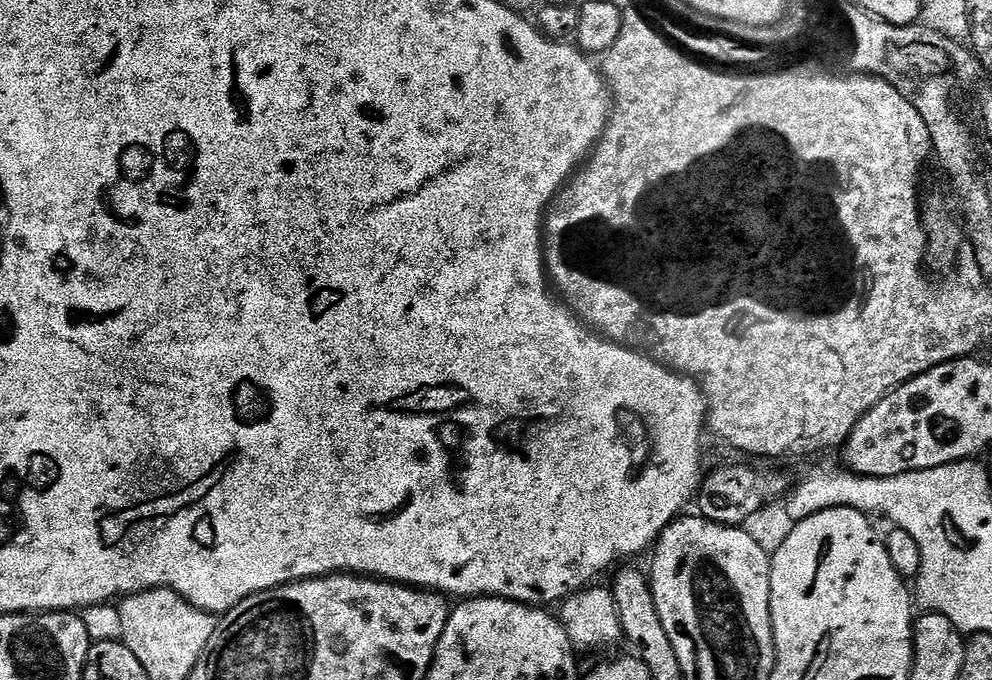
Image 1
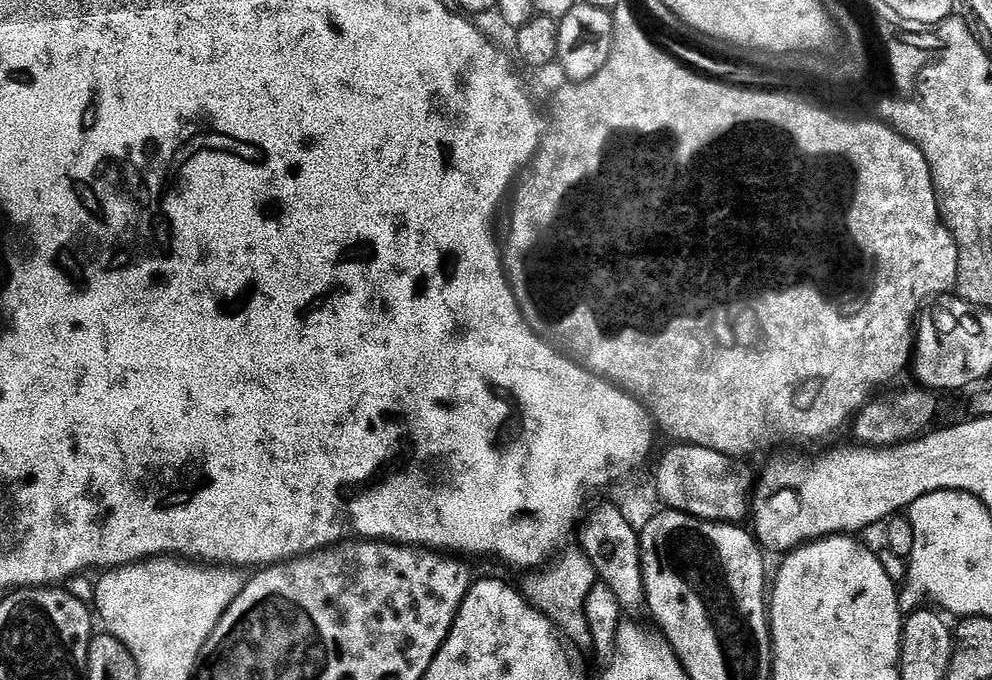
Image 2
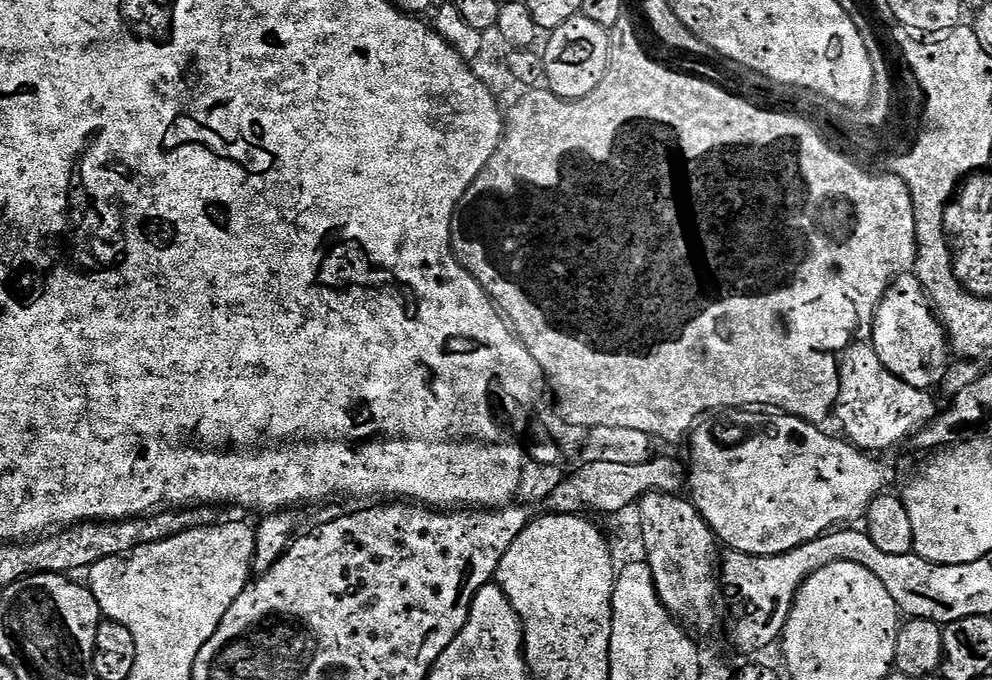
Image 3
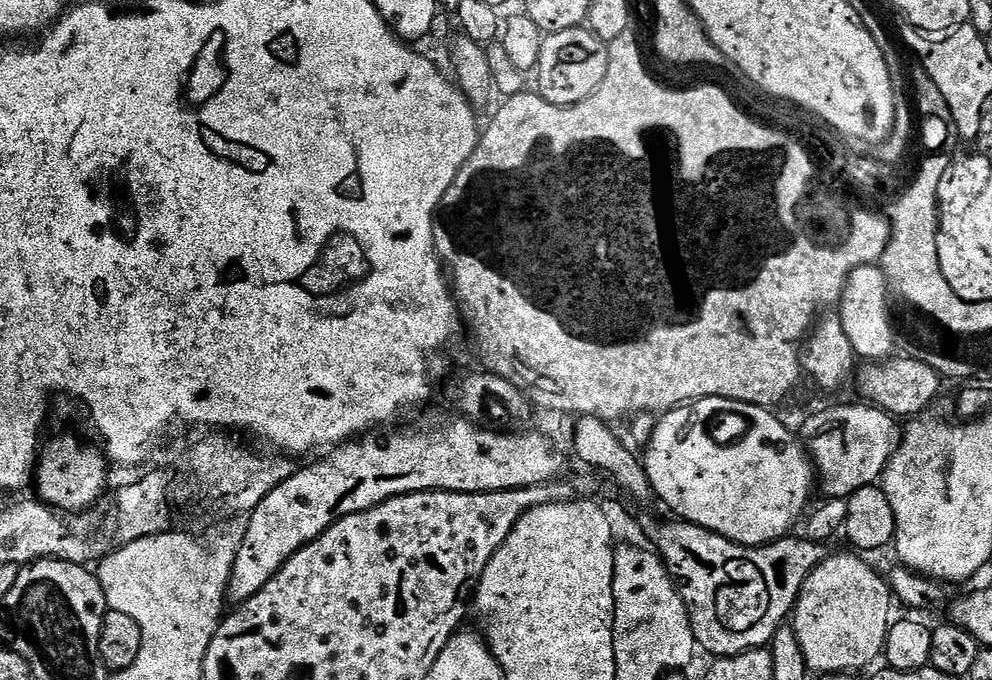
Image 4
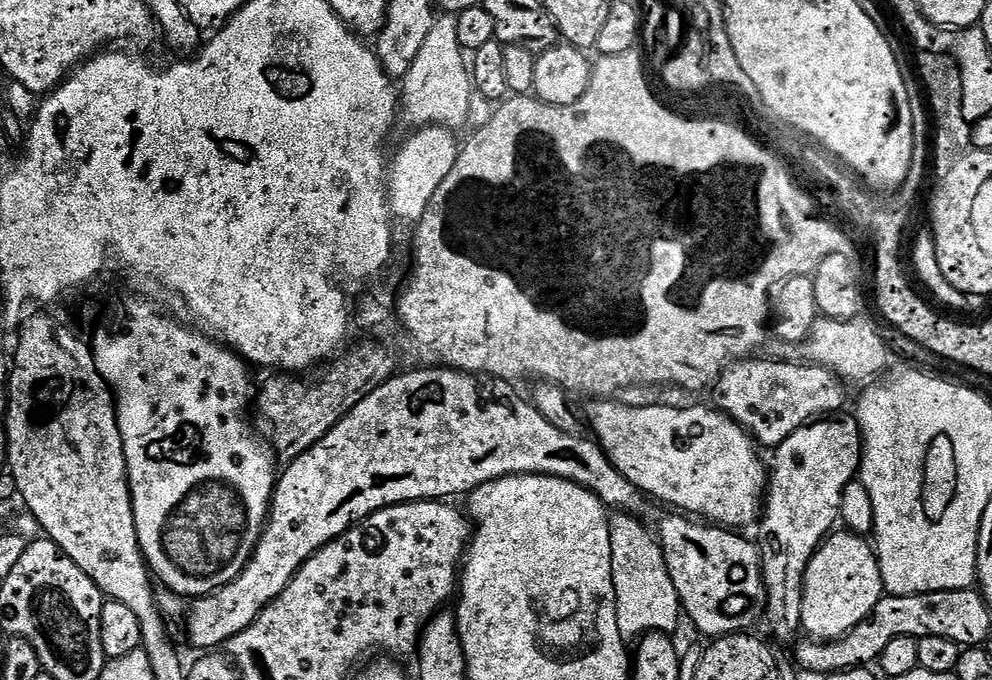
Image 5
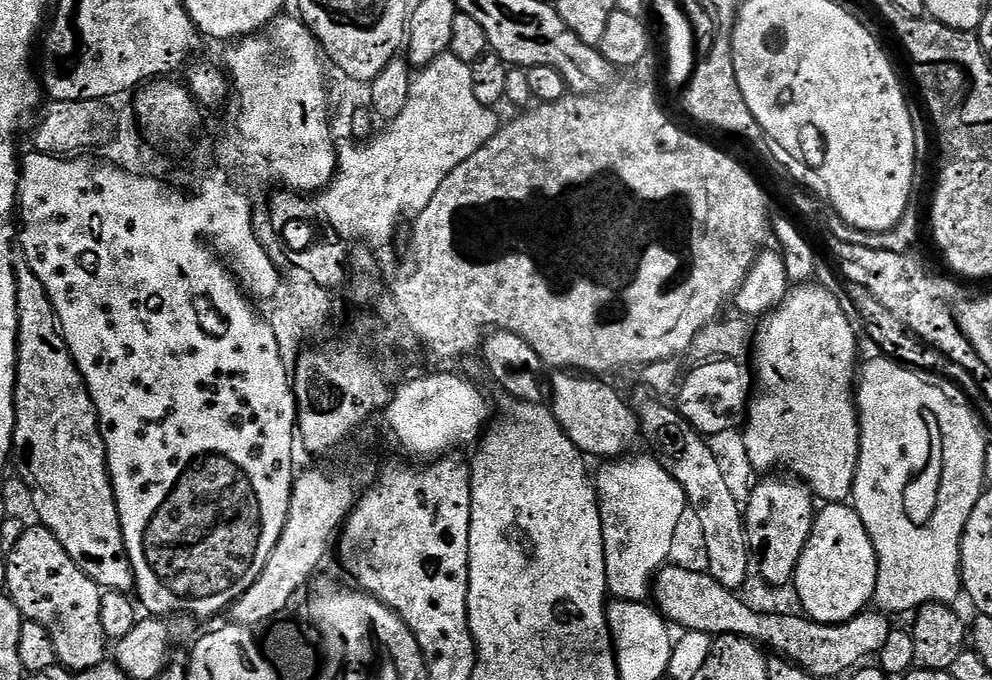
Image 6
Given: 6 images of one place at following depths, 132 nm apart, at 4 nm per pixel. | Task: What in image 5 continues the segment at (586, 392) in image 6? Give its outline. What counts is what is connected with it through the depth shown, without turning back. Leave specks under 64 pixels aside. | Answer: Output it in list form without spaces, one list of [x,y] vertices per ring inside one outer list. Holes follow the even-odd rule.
[[[596,398],[588,408],[591,435],[608,455],[610,462],[638,490],[661,505],[673,504],[673,509],[683,510],[696,518],[703,518],[716,526],[729,530],[744,530],[747,524],[755,525],[762,512],[766,495],[768,472],[760,461],[757,445],[752,436],[731,417],[721,414],[715,407],[671,408],[667,402],[654,406],[626,406],[613,398]]]

